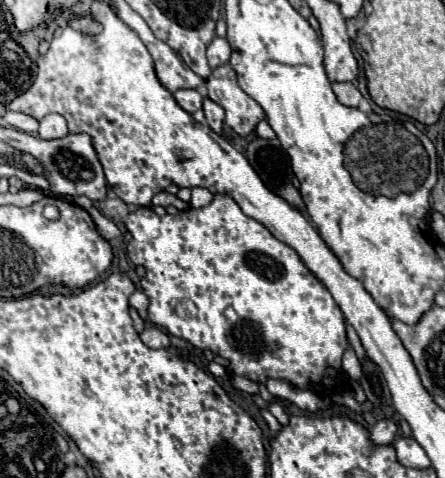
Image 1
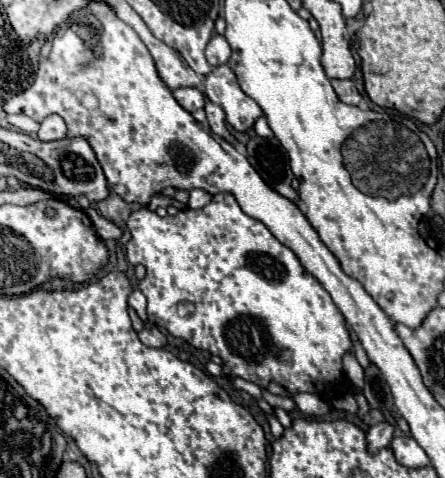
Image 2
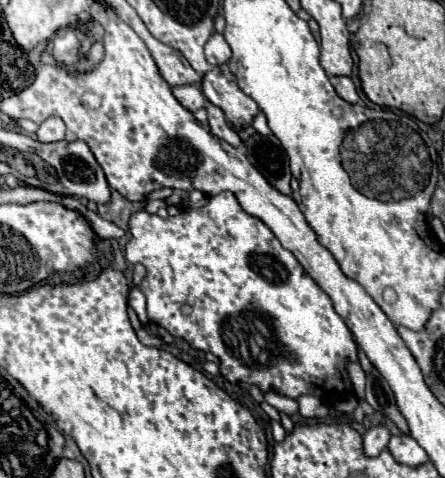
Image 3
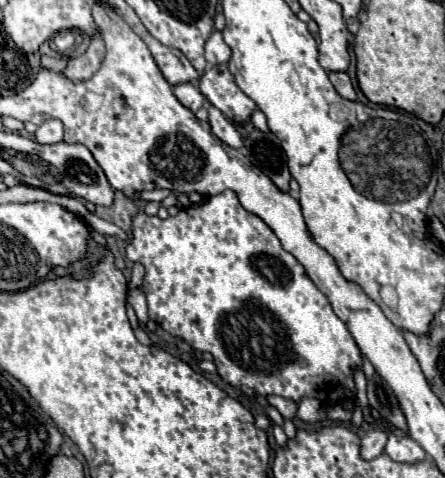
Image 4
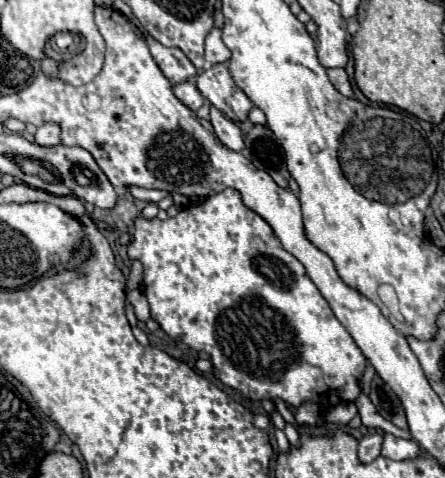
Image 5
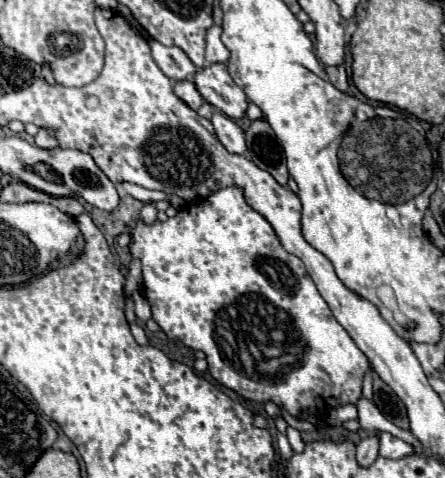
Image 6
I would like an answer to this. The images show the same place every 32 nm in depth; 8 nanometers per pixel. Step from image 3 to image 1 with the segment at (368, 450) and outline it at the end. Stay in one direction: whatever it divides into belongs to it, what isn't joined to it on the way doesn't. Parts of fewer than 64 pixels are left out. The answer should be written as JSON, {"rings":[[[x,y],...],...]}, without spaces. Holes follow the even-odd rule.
{"rings":[[[380,420],[376,426],[370,428],[370,440],[374,446],[386,446],[392,444],[394,436],[396,436],[396,424],[390,420]]]}

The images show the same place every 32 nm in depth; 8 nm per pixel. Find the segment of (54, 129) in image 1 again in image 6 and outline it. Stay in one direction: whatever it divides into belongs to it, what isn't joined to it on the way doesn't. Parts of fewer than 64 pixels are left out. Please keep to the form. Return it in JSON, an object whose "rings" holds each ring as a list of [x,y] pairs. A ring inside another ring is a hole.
{"rings":[[[40,128],[40,132],[36,134],[34,140],[36,140],[36,146],[38,146],[38,148],[48,148],[48,150],[52,150],[52,148],[58,146],[56,136],[54,136],[50,130],[46,130],[46,128]]]}

